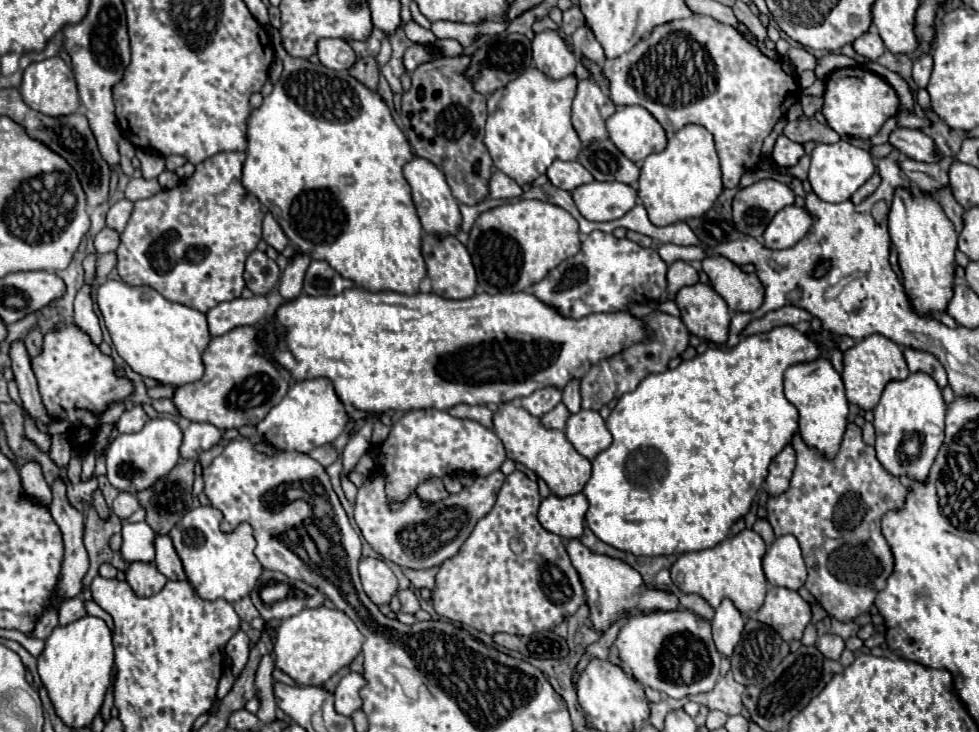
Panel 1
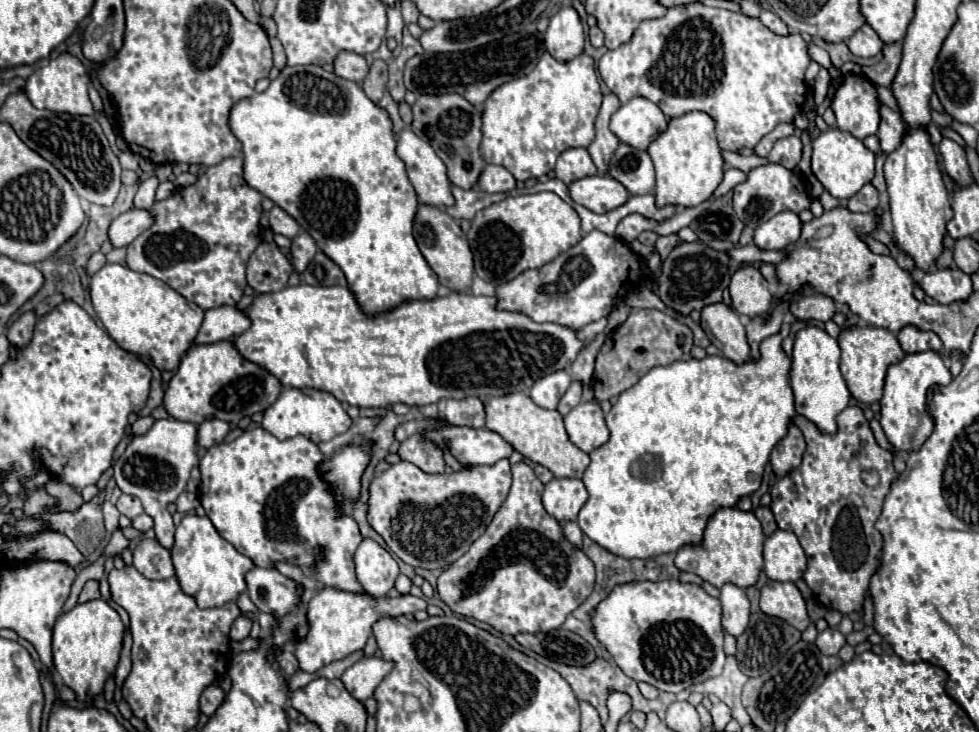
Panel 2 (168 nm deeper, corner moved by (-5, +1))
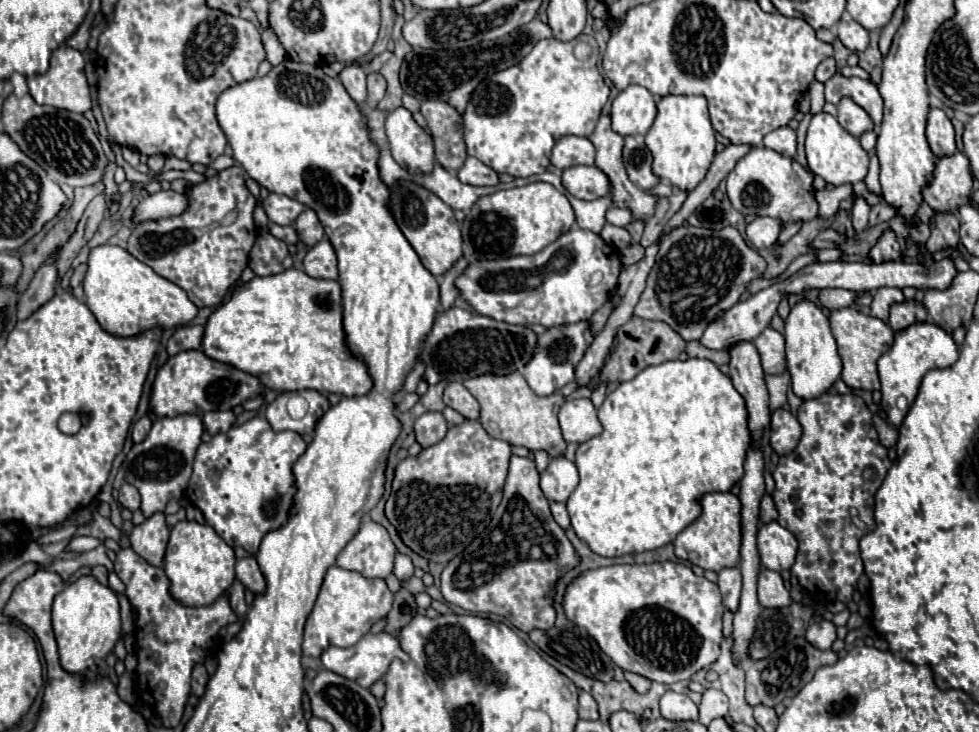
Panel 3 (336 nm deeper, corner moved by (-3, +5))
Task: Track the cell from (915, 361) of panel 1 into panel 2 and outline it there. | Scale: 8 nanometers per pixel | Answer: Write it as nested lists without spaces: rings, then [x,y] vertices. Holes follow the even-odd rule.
[[[904,327],[898,333],[898,341],[900,341],[900,347],[906,353],[922,353],[922,351],[940,353],[942,351],[942,341],[940,341],[940,337],[936,333],[920,331],[916,327]]]

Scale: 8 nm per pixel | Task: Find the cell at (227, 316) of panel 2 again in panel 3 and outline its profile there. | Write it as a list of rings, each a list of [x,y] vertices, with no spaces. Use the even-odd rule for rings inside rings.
[[[178,327],[172,337],[166,343],[166,351],[169,356],[174,356],[180,351],[188,351],[188,349],[200,349],[200,341],[202,341],[202,327]]]

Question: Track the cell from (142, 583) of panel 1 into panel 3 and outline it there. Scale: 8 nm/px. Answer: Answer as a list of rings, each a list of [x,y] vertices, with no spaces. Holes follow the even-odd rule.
[[[154,513],[144,523],[136,525],[130,531],[130,543],[132,549],[142,555],[148,563],[154,563],[156,567],[162,567],[164,563],[164,551],[168,545],[170,529],[166,527],[164,513]]]

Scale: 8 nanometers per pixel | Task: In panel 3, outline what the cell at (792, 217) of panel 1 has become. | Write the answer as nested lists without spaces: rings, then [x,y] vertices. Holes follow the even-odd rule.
[[[756,217],[746,227],[748,241],[756,249],[772,247],[776,243],[776,239],[778,239],[778,233],[780,233],[780,219],[770,219],[770,217]]]

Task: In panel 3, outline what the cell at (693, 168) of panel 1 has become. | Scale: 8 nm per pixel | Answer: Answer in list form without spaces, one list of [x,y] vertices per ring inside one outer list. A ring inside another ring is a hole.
[[[664,95],[658,99],[658,115],[646,133],[646,145],[654,157],[654,175],[668,179],[678,189],[692,191],[706,175],[712,159],[716,135],[710,125],[706,97],[702,95]]]

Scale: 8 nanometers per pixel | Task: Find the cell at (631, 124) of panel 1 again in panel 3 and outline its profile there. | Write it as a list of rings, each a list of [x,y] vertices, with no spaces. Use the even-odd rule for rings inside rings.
[[[628,85],[612,101],[612,129],[620,135],[644,135],[656,117],[656,101],[642,85]]]

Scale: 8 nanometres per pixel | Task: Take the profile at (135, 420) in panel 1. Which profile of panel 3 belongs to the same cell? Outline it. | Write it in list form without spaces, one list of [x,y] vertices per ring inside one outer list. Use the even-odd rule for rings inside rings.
[[[146,415],[140,417],[140,419],[134,423],[134,427],[132,427],[132,441],[134,441],[134,443],[142,443],[142,441],[146,439],[150,427],[152,427],[150,417],[146,417]]]

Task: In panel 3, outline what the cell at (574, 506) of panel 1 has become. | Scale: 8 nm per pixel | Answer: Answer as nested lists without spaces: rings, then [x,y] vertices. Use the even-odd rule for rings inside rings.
[[[550,457],[548,467],[540,473],[540,487],[548,501],[566,501],[578,485],[578,469],[566,457]]]

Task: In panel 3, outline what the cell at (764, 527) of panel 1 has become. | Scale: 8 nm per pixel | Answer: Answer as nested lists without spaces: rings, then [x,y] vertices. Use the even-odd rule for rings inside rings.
[[[764,495],[762,497],[762,503],[760,503],[760,521],[762,523],[770,523],[778,517],[778,511],[776,511],[776,505],[772,501],[770,495]]]

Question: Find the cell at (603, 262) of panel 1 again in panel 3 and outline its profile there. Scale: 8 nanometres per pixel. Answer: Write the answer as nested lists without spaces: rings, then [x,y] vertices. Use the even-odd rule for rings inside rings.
[[[576,229],[566,231],[536,255],[514,255],[470,263],[454,281],[460,299],[478,315],[496,321],[556,327],[590,319],[612,297],[622,263],[618,251],[600,235]]]

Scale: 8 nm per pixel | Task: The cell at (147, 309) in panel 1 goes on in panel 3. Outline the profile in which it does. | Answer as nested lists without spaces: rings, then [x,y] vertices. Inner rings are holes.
[[[98,245],[88,255],[88,269],[84,277],[86,305],[94,313],[104,331],[112,335],[138,335],[146,327],[174,327],[196,317],[198,307],[188,299],[186,291],[172,281],[154,273],[146,263],[138,261],[118,245]]]

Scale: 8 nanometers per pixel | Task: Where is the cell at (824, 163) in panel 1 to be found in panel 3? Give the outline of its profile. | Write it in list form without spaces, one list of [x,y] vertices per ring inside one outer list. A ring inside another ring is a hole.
[[[824,111],[812,115],[804,145],[806,145],[806,161],[810,171],[826,179],[826,183],[830,185],[856,183],[856,181],[862,181],[868,173],[868,153],[860,147],[860,141],[852,137],[848,131],[844,131],[836,121],[836,117]]]

